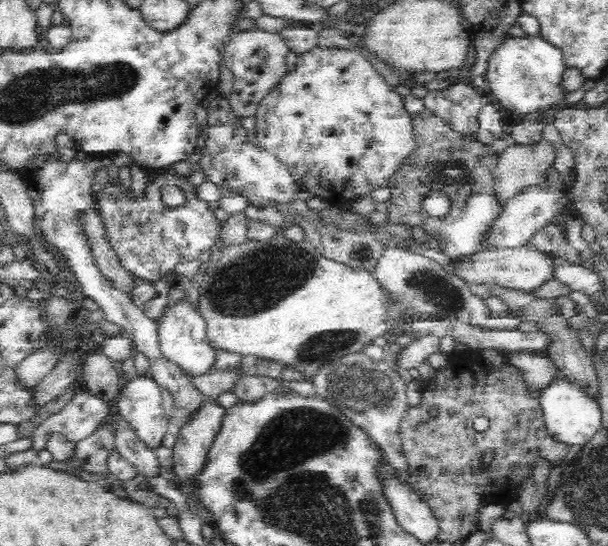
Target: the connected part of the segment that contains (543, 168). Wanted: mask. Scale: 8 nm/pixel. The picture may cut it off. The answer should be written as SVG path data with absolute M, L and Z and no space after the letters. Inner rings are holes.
M547 137L531 144L509 145L498 158L497 166L493 174L495 192L497 198L504 204L512 196L515 196L523 187L547 180L547 170L554 165L557 158L557 145L555 141L549 141Z

